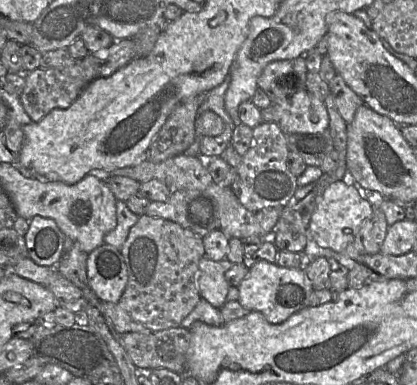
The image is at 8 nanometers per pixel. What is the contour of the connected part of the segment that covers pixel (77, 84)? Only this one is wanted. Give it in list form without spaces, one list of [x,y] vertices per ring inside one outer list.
[[[121,39],[115,40],[106,51],[96,54],[89,53],[81,59],[78,65],[68,71],[37,68],[31,72],[24,72],[25,86],[19,95],[20,102],[32,122],[38,122],[54,109],[69,107],[89,83],[97,78],[112,75],[133,60],[134,56],[135,44],[133,39]]]

